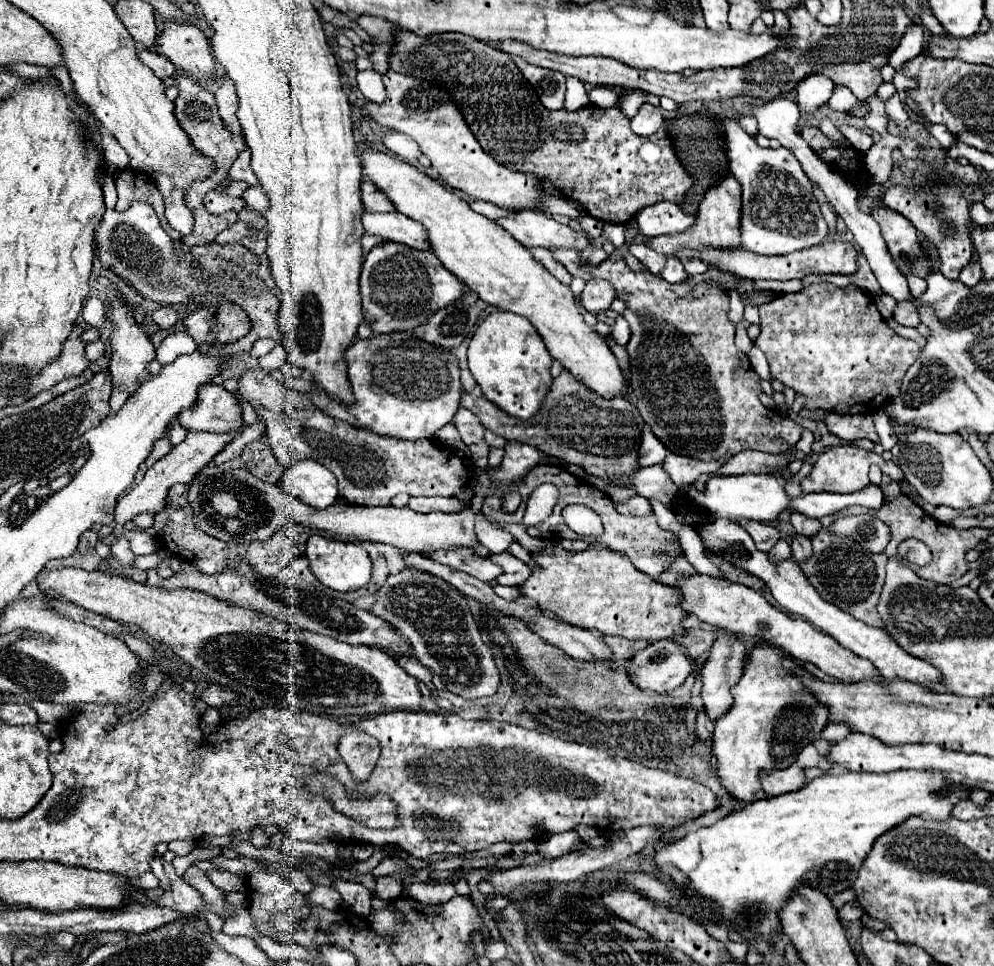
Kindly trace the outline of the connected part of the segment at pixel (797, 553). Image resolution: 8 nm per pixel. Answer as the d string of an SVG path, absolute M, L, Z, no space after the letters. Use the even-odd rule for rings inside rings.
M793 534L791 538L791 550L793 550L793 558L799 562L799 560L805 560L811 556L811 544L809 544L809 538L805 536L799 536L799 534Z

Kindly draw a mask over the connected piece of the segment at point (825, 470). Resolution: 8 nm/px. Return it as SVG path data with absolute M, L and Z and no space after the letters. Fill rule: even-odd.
M833 446L827 452L821 452L817 458L817 464L811 468L811 474L801 482L803 492L855 492L863 490L869 486L869 466L877 464L885 476L889 476L895 482L903 480L903 472L899 466L895 466L891 460L883 460L879 454L863 450L863 448L853 448L853 446Z

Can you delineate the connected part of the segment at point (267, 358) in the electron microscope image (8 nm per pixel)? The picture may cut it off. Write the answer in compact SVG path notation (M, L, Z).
M277 344L269 354L265 354L263 358L259 358L259 366L263 370L271 372L271 370L281 368L285 364L285 360L287 360L287 352L285 352L285 348L281 344Z

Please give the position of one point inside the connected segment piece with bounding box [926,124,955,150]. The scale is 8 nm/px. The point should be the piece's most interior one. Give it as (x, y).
(939, 131)

